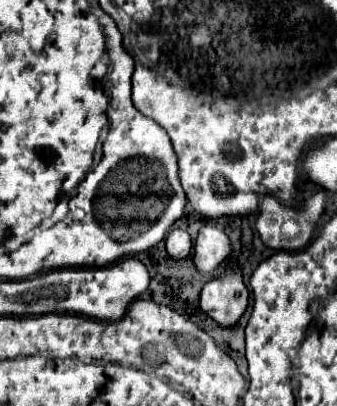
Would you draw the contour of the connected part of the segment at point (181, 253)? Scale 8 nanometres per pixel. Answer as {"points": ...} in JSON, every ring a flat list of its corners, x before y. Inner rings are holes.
{"points":[[179,228,169,232,165,244,167,244,167,254,171,258,177,258,177,260,187,258,189,252,191,252,191,236,185,230,179,230]]}

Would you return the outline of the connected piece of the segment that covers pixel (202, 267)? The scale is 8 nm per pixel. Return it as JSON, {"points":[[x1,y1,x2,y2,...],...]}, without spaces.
{"points":[[205,224,199,230,199,236,197,236,193,248,195,248,193,262,195,262,197,270,203,274,211,274,223,262,231,260,231,246,229,246,227,234,211,224]]}

